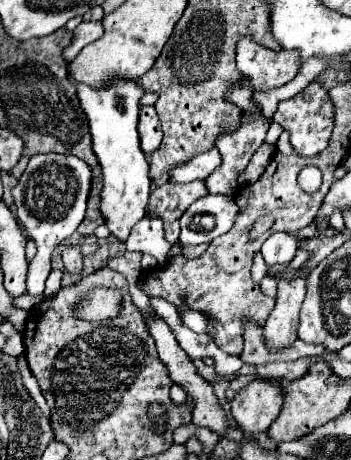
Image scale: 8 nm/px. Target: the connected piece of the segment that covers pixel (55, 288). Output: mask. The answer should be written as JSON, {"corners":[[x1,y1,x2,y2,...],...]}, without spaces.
{"corners":[[52,269,50,277,46,281,45,297,52,297,52,295,55,295,61,289,62,275,64,275,62,269]]}

